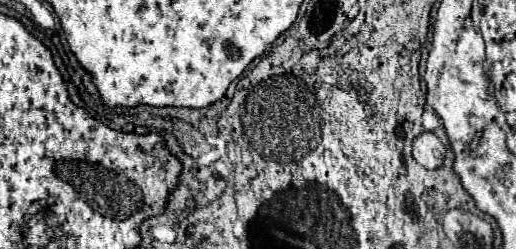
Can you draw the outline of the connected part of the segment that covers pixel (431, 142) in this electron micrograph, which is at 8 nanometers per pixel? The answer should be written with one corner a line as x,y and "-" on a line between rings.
422,133
412,143
414,159
426,169
440,169
444,165
446,149
434,133

